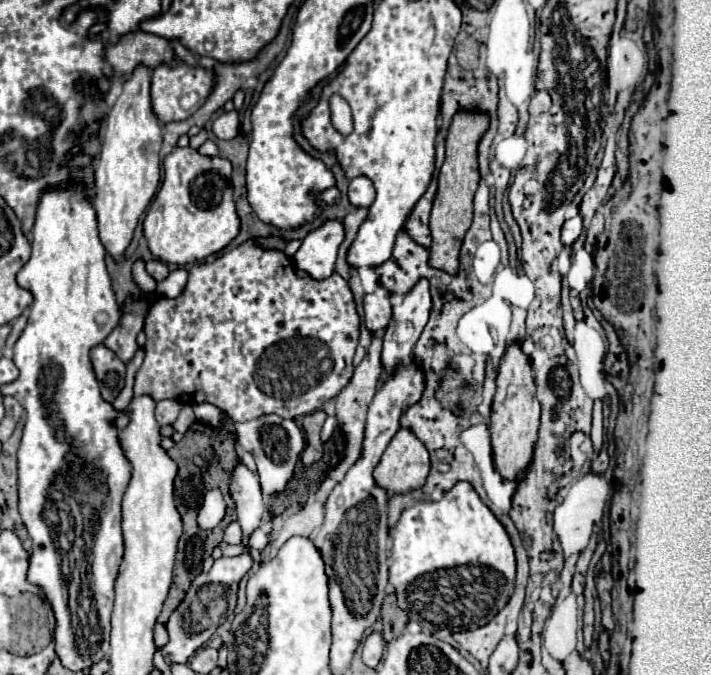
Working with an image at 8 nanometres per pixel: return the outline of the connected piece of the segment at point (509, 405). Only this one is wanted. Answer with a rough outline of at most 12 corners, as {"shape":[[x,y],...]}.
{"shape":[[517,344],[499,364],[489,416],[493,462],[519,482],[533,462],[539,412]]}

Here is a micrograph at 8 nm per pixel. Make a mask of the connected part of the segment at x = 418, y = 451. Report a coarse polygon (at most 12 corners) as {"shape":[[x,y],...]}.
{"shape":[[401,428],[373,472],[377,486],[421,488],[429,452]]}

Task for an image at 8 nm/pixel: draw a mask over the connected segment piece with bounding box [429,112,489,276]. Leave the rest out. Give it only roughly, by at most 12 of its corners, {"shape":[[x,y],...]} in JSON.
{"shape":[[459,112],[447,134],[429,230],[429,266],[459,272],[479,184],[487,114]]}

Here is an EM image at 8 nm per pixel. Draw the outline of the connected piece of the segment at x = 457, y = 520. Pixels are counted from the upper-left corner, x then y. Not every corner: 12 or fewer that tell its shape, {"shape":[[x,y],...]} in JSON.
{"shape":[[469,482],[415,502],[389,584],[451,634],[515,588],[513,546]]}

